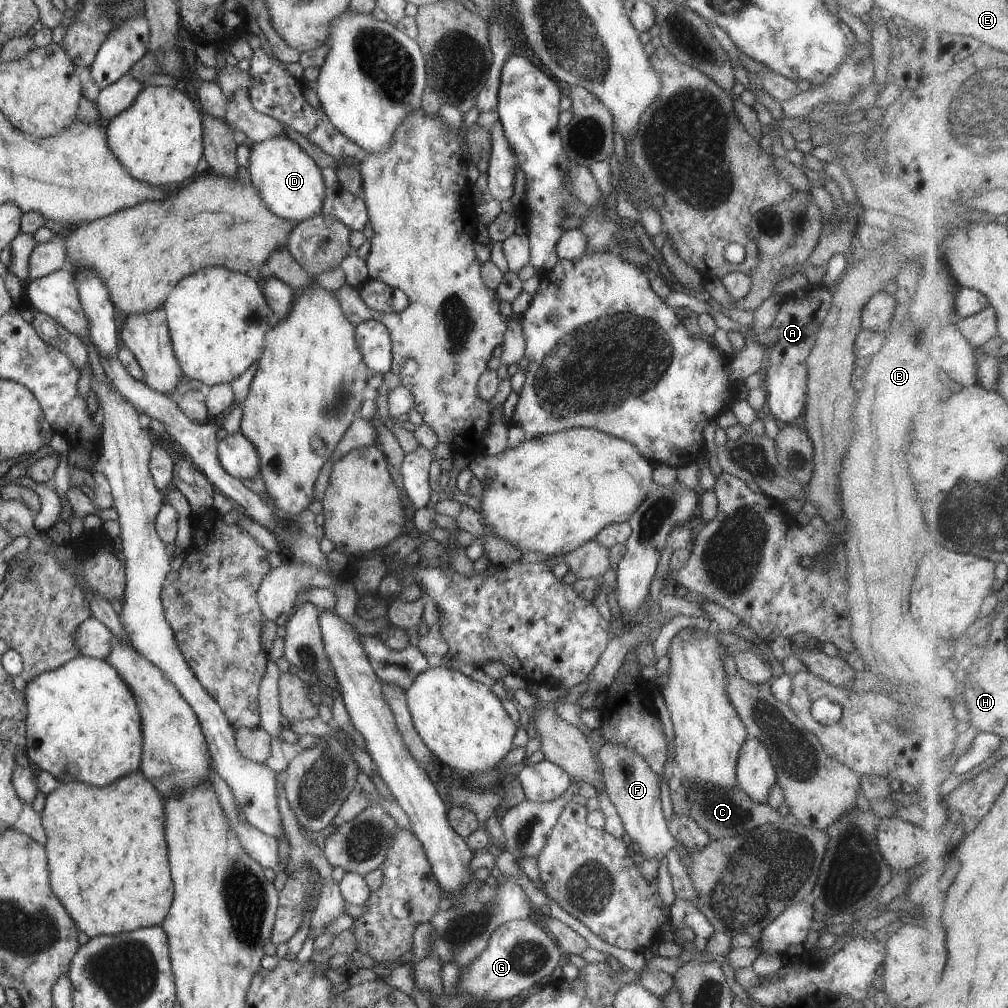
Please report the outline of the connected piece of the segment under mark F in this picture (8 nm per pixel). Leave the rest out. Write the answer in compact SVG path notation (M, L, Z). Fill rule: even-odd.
M605 743L598 750L598 759L607 796L622 820L625 833L638 845L638 852L644 859L662 861L669 850L675 849L677 841L670 834L663 816L657 775L638 754L623 745Z

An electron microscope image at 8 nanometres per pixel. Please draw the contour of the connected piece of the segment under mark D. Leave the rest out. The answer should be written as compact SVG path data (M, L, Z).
M281 135L256 143L247 167L253 188L276 217L300 223L320 213L325 200L325 181L316 162L298 144Z

